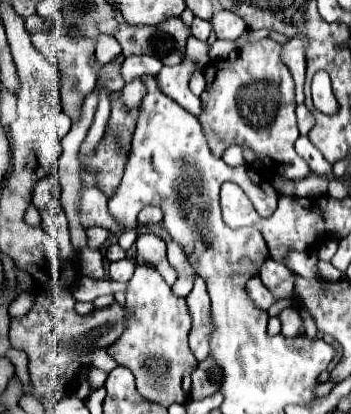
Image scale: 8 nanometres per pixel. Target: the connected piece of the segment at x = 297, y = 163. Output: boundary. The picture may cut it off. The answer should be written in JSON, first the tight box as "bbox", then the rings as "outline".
{"bbox":[198,37,310,181],"outline":[[[266,37],[242,49],[234,61],[214,61],[212,67],[204,69],[204,77],[208,85],[200,95],[202,113],[198,121],[216,157],[222,157],[222,151],[230,145],[240,145],[250,147],[264,167],[276,175],[292,181],[310,175],[308,163],[294,151],[294,141],[298,139],[294,83],[288,67],[280,59],[280,43]]]}

